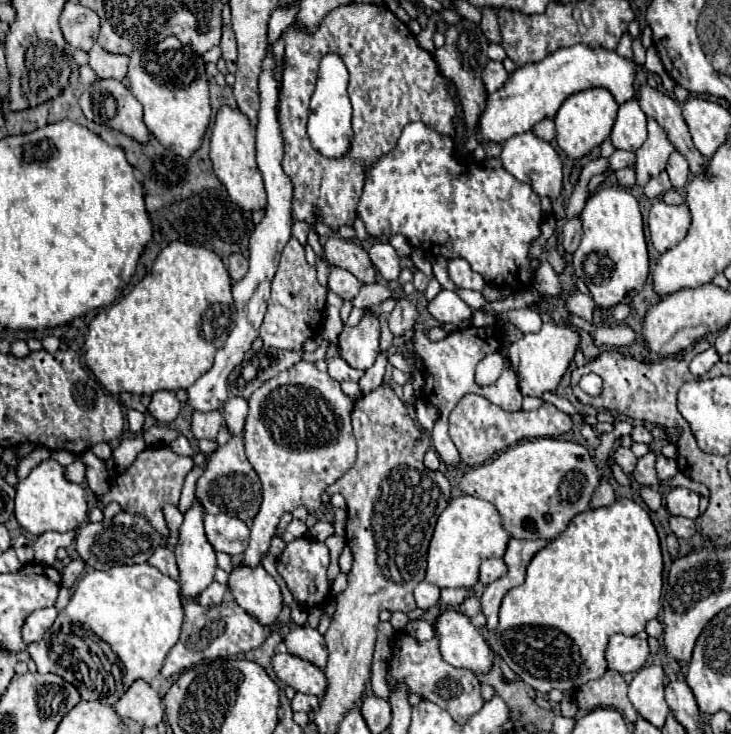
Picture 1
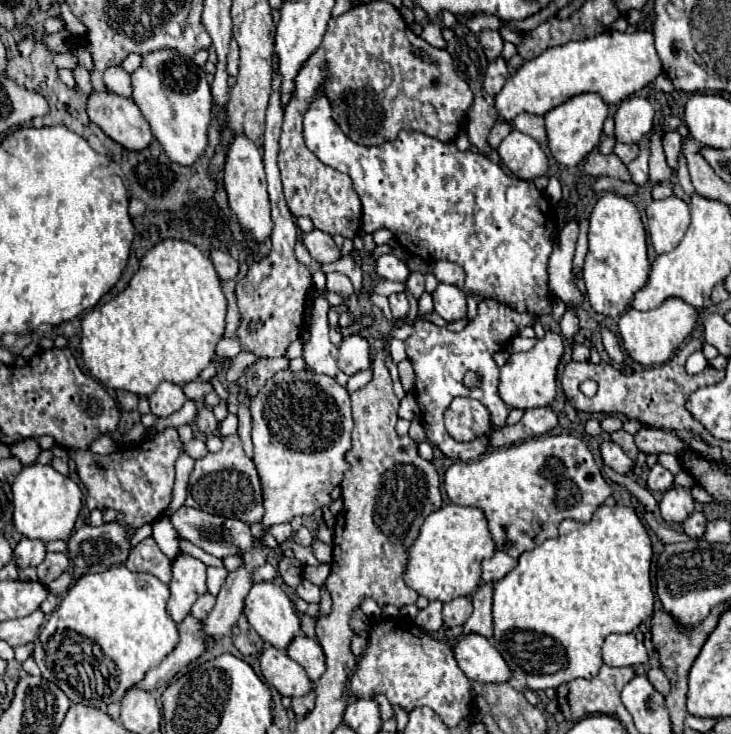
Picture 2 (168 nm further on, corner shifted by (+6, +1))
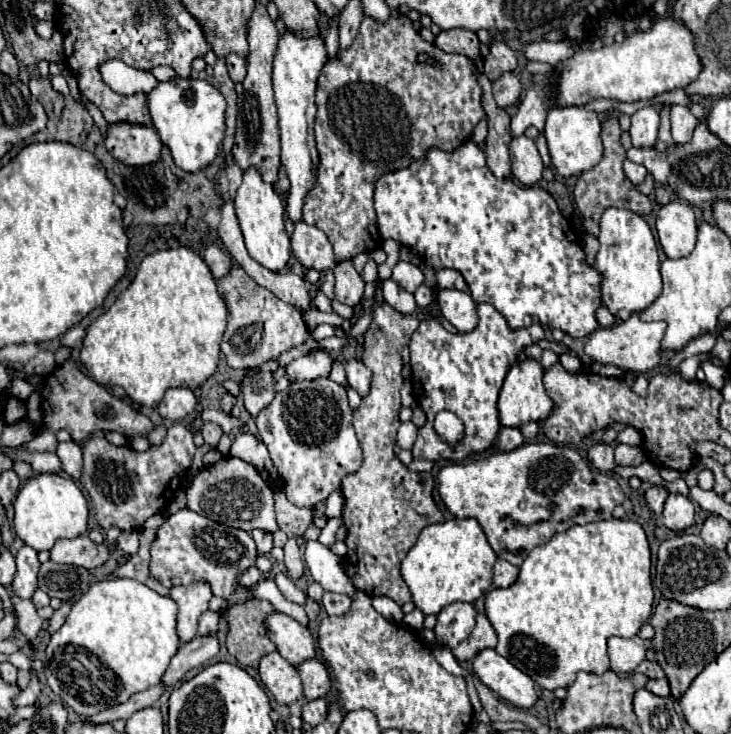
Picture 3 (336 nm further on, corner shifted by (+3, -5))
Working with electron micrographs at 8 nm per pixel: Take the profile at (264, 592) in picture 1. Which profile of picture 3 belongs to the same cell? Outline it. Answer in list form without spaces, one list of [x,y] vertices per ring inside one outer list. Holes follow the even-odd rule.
[[[270,612],[264,620],[268,638],[276,644],[276,650],[294,666],[302,660],[314,658],[314,638],[306,626],[284,612]]]

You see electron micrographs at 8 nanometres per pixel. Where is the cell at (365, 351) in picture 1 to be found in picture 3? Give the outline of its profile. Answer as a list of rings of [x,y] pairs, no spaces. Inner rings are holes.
[[[350,356],[344,360],[344,368],[346,368],[346,378],[348,384],[360,394],[366,396],[366,392],[370,390],[370,380],[372,380],[372,372],[364,366],[362,360]]]

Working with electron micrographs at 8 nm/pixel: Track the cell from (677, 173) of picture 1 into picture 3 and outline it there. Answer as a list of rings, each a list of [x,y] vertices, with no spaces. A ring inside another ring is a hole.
[[[672,106],[670,122],[672,122],[674,144],[680,146],[680,144],[686,144],[692,138],[692,132],[698,124],[698,118],[692,116],[692,112],[686,106]]]

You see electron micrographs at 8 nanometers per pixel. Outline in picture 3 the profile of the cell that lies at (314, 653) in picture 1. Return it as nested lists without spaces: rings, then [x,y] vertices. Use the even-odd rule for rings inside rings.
[[[316,658],[304,660],[298,666],[298,672],[300,672],[302,684],[304,684],[304,696],[308,700],[322,698],[322,696],[328,694],[328,690],[330,690],[330,674],[328,674],[328,668],[326,668],[324,662],[320,662]]]

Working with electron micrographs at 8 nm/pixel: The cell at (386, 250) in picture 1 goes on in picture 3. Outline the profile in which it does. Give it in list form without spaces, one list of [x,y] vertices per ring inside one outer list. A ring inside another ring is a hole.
[[[398,262],[392,270],[392,280],[402,286],[406,292],[414,292],[422,282],[424,282],[424,274],[420,272],[418,266],[408,264],[408,262]]]

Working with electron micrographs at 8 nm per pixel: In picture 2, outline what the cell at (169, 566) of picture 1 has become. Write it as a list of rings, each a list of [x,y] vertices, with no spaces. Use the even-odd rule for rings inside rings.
[[[153,536],[141,540],[127,558],[127,568],[131,572],[145,572],[157,576],[161,582],[169,584],[171,580],[171,562],[169,558],[159,550]]]

